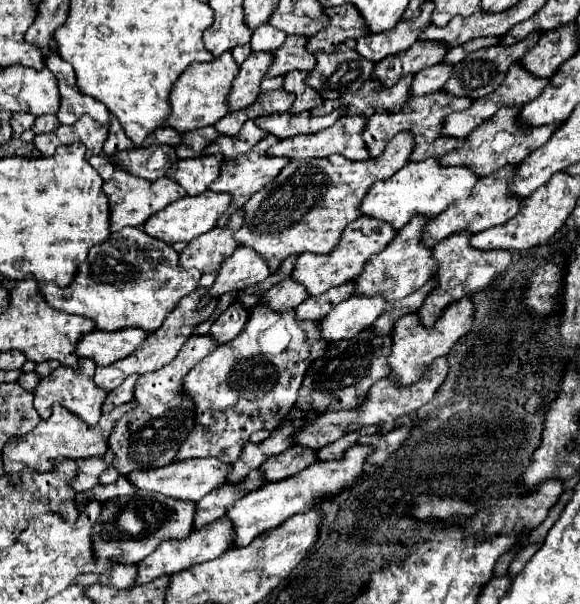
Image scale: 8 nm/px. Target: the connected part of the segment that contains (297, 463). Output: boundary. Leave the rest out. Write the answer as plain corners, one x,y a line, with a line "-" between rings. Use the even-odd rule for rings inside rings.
294,445
288,451
274,455
272,459
266,459
260,471
264,473
266,481
280,481
286,477
292,477
306,469
308,465
318,461
318,451
304,445

